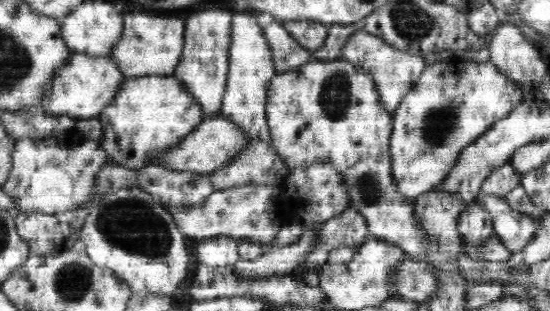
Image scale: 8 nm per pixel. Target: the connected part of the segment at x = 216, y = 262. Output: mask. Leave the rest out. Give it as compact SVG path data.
M230 237L201 240L196 253L197 261L208 267L234 265L240 259L238 241Z

